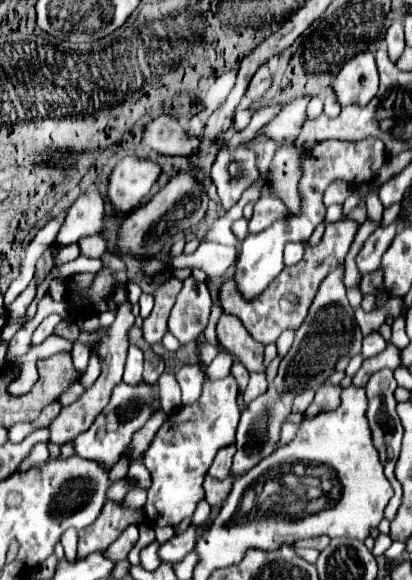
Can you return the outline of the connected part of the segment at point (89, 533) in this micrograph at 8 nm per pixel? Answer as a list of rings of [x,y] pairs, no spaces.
[[[105,502],[97,522],[79,532],[77,558],[87,558],[87,554],[93,552],[105,552],[129,524],[139,524],[139,520],[139,510],[129,510],[121,502]]]

